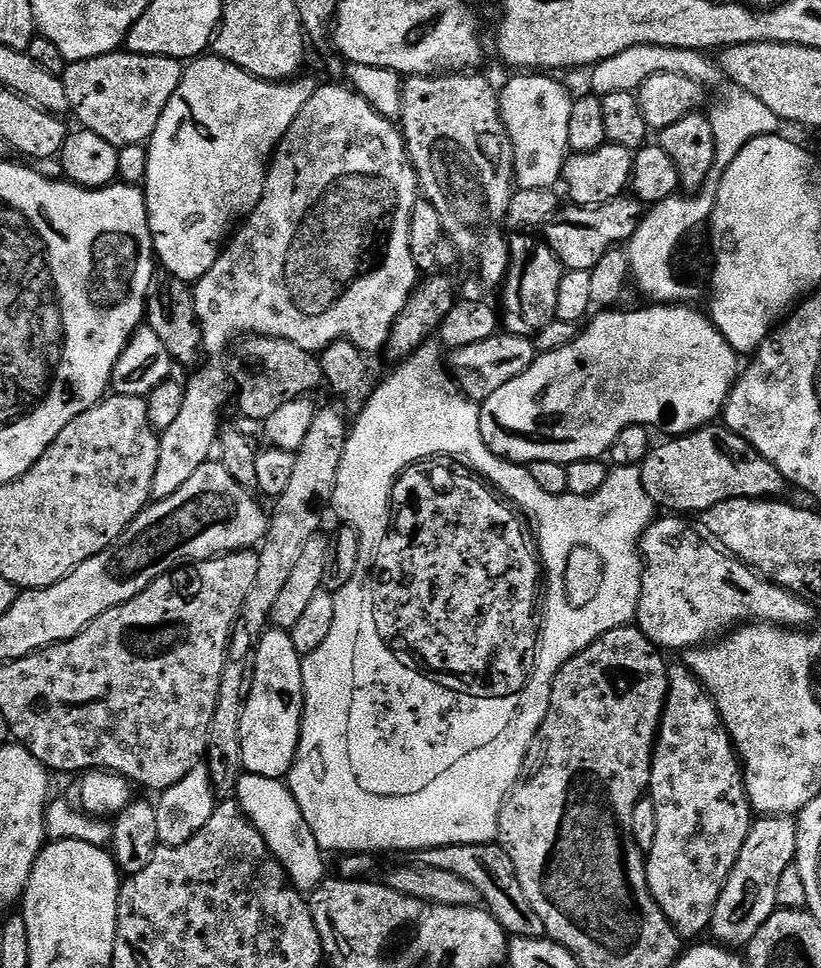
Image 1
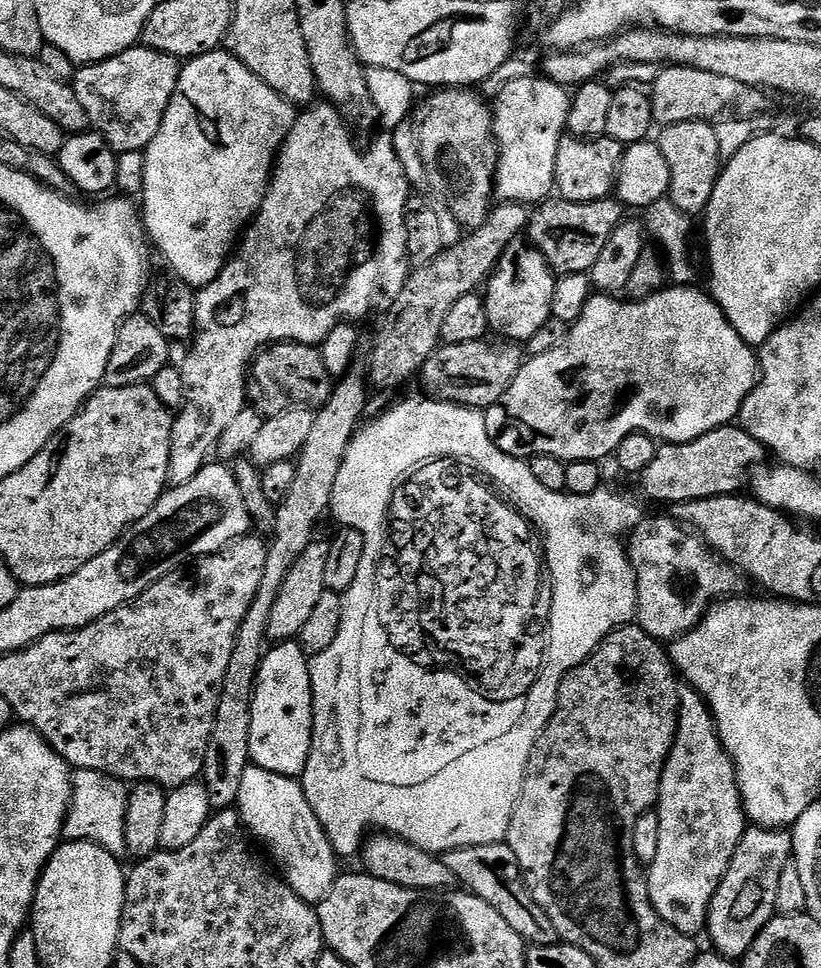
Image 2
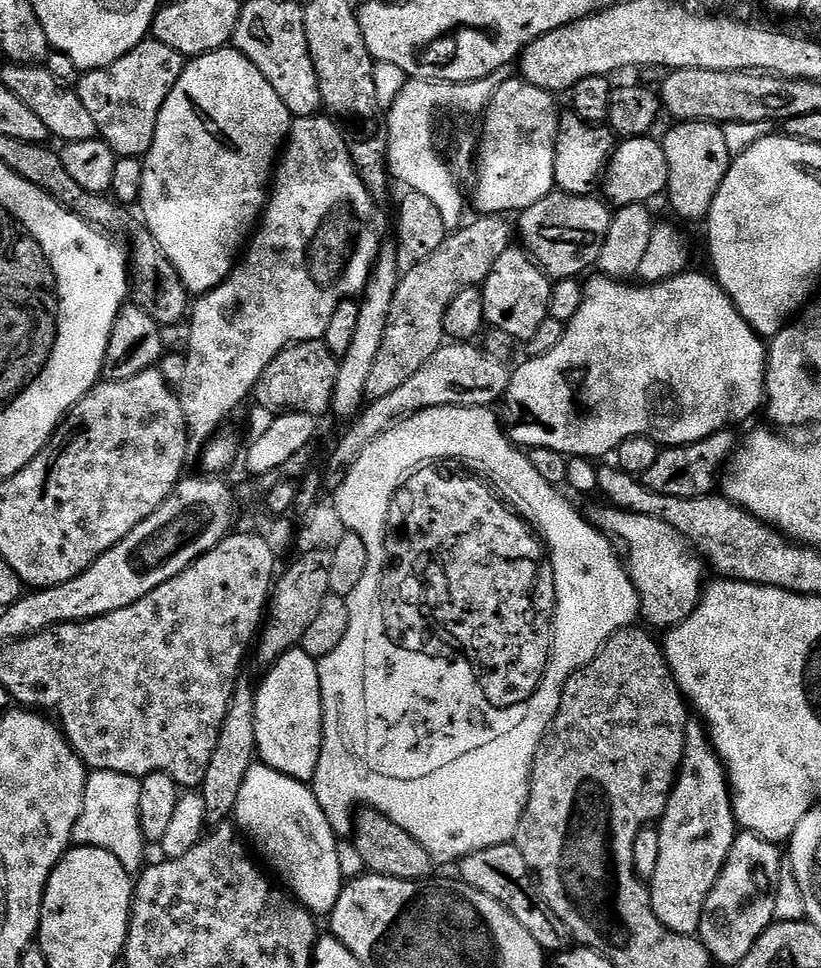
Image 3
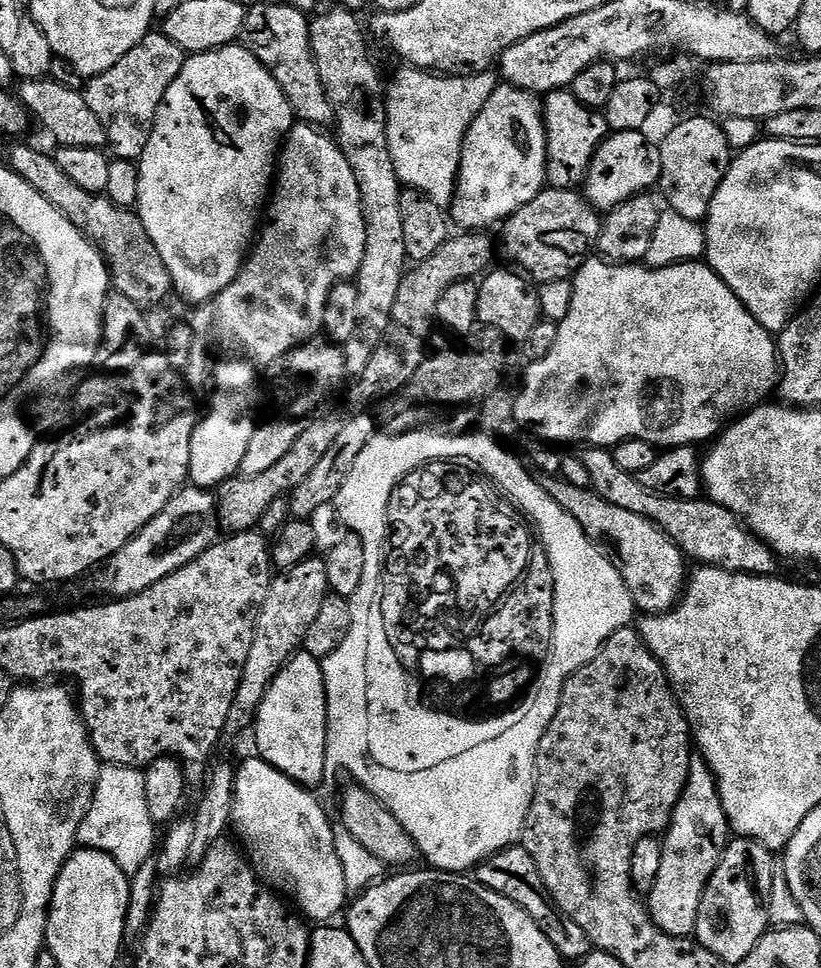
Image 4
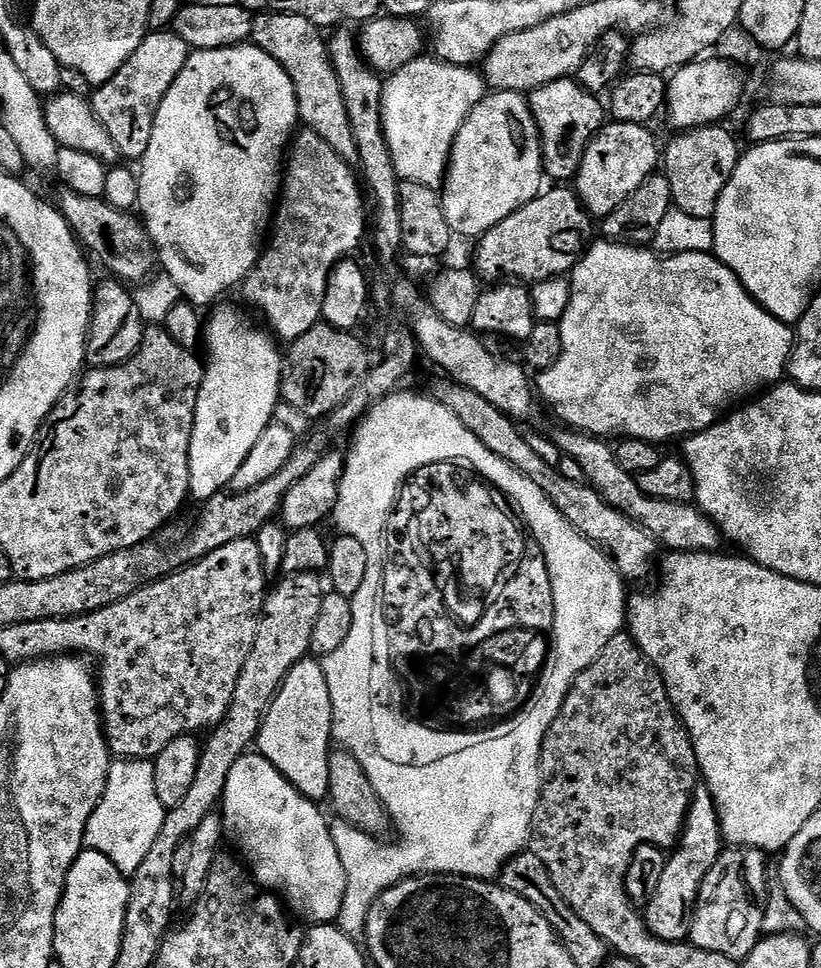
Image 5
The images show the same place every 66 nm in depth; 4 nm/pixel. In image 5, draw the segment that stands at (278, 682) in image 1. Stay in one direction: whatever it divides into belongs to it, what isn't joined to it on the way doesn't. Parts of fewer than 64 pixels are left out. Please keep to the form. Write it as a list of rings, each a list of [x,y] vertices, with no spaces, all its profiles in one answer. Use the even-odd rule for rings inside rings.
[[[305,658],[294,666],[294,670],[290,670],[290,674],[286,674],[286,678],[282,682],[282,686],[278,690],[278,694],[274,698],[274,702],[270,706],[270,710],[264,716],[264,725],[260,727],[260,734],[258,737],[258,752],[259,755],[267,758],[268,761],[273,764],[278,771],[280,771],[285,780],[300,793],[310,801],[321,802],[320,800],[327,801],[329,799],[330,790],[330,762],[328,761],[328,755],[333,751],[334,741],[332,738],[332,703],[330,702],[330,686],[326,686],[326,674],[324,673],[323,663],[316,658]]]

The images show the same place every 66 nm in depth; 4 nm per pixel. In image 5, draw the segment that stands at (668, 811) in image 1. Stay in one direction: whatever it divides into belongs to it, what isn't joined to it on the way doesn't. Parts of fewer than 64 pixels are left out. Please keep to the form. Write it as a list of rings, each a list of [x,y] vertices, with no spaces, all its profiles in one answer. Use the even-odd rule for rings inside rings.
[[[697,787],[684,819],[684,831],[680,833],[678,843],[665,859],[662,882],[658,885],[654,898],[650,898],[642,912],[644,921],[648,923],[648,928],[654,935],[675,944],[689,939],[692,910],[696,907],[700,887],[706,874],[710,874],[710,866],[718,862],[725,847],[726,841],[720,829],[714,798],[708,793],[707,787]]]

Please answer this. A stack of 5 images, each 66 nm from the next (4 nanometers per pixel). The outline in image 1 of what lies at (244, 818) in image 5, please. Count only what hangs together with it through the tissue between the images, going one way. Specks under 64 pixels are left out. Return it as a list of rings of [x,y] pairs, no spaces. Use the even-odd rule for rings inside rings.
[[[244,774],[236,787],[235,799],[244,815],[258,830],[258,834],[262,834],[262,838],[268,843],[268,849],[276,856],[276,861],[283,866],[292,887],[299,888],[304,894],[319,888],[326,879],[326,853],[318,846],[298,802],[288,790],[287,783],[284,780]]]

